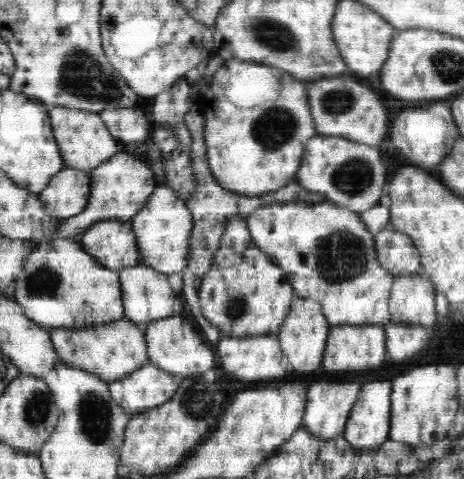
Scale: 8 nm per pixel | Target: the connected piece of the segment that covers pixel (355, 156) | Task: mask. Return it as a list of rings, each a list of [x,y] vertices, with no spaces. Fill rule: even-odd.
[[[315,135],[307,143],[294,179],[307,191],[320,192],[327,201],[359,214],[379,202],[381,189],[387,182],[387,169],[381,163],[379,149],[373,146],[345,137]]]

